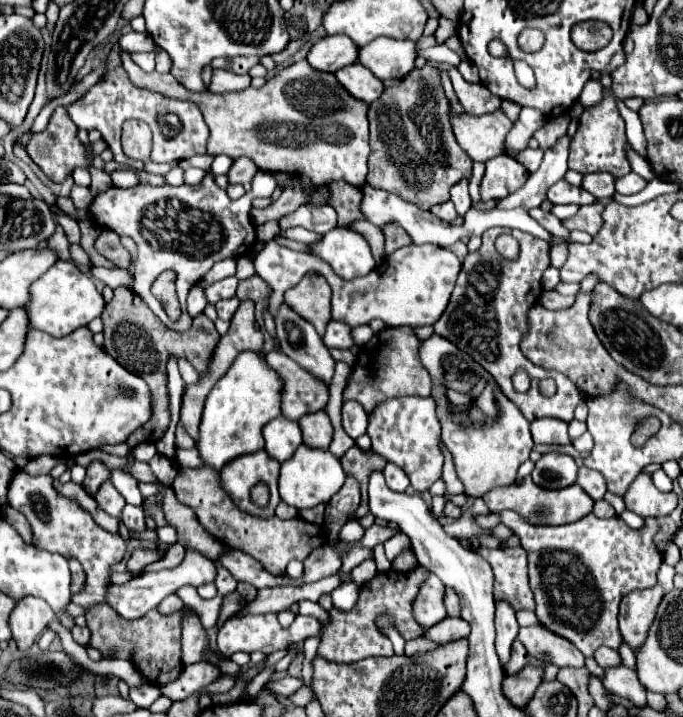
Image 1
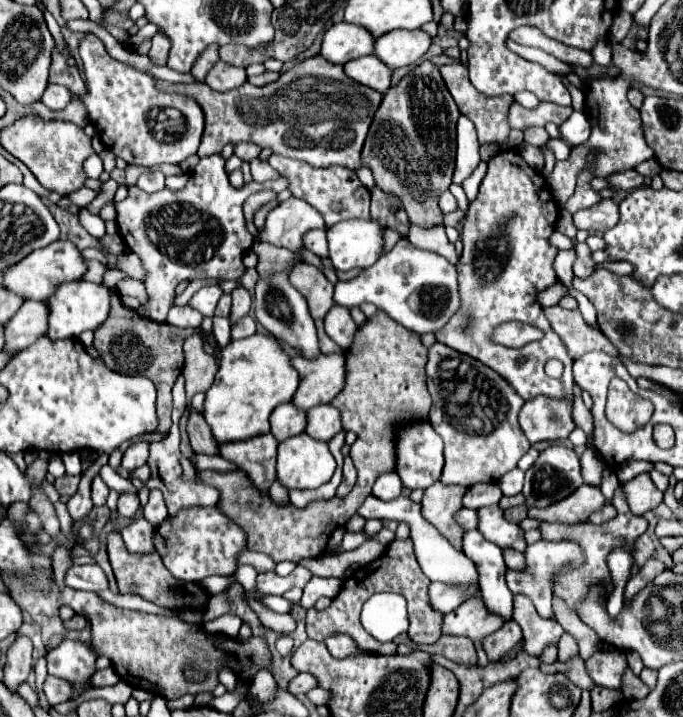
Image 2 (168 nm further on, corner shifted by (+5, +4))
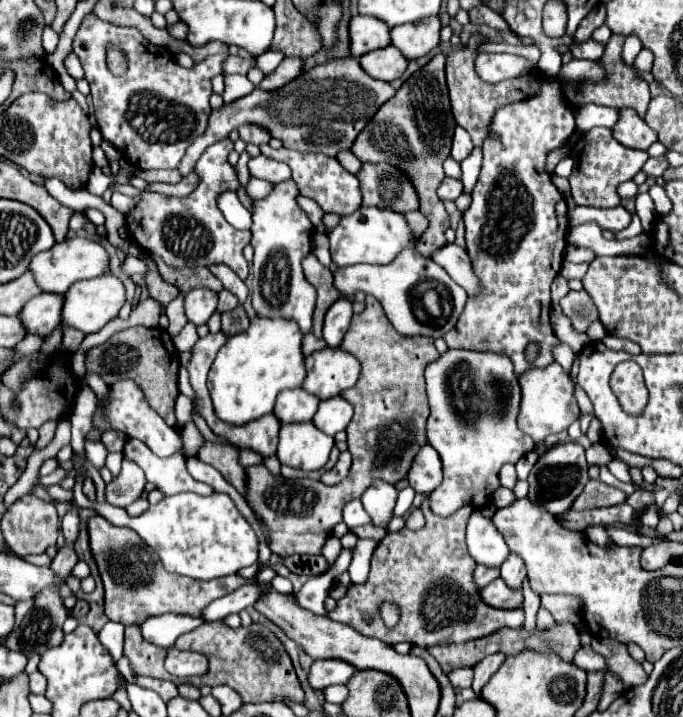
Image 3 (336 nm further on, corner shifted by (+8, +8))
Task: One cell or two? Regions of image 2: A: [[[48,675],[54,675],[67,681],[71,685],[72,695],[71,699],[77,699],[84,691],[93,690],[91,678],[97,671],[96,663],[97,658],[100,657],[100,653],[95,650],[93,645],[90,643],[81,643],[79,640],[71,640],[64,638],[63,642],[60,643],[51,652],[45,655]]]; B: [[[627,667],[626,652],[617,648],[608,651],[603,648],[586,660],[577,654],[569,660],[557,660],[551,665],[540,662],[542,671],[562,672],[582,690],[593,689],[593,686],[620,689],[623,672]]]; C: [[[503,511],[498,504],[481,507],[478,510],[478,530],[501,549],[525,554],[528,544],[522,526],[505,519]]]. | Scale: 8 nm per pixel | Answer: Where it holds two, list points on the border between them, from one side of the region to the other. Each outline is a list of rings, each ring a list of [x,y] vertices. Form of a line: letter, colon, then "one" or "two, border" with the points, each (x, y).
A: one
B: two, border (584, 660), (584, 667), (588, 677), (595, 685)
C: one

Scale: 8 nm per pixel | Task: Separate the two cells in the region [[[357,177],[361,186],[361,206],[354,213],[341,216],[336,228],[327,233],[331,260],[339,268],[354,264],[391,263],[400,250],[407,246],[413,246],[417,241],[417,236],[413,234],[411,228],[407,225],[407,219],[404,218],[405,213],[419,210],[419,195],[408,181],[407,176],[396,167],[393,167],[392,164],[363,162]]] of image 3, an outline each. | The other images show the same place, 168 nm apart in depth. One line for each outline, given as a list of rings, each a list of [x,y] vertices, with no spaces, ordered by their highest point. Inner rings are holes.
[[[366,163],[357,174],[363,207],[379,207],[395,213],[419,210],[419,195],[407,176],[392,164]]]
[[[360,206],[354,213],[341,216],[334,230],[327,233],[331,260],[339,268],[354,264],[391,263],[400,250],[413,246],[417,236],[407,225],[407,219],[401,213],[379,207]]]

